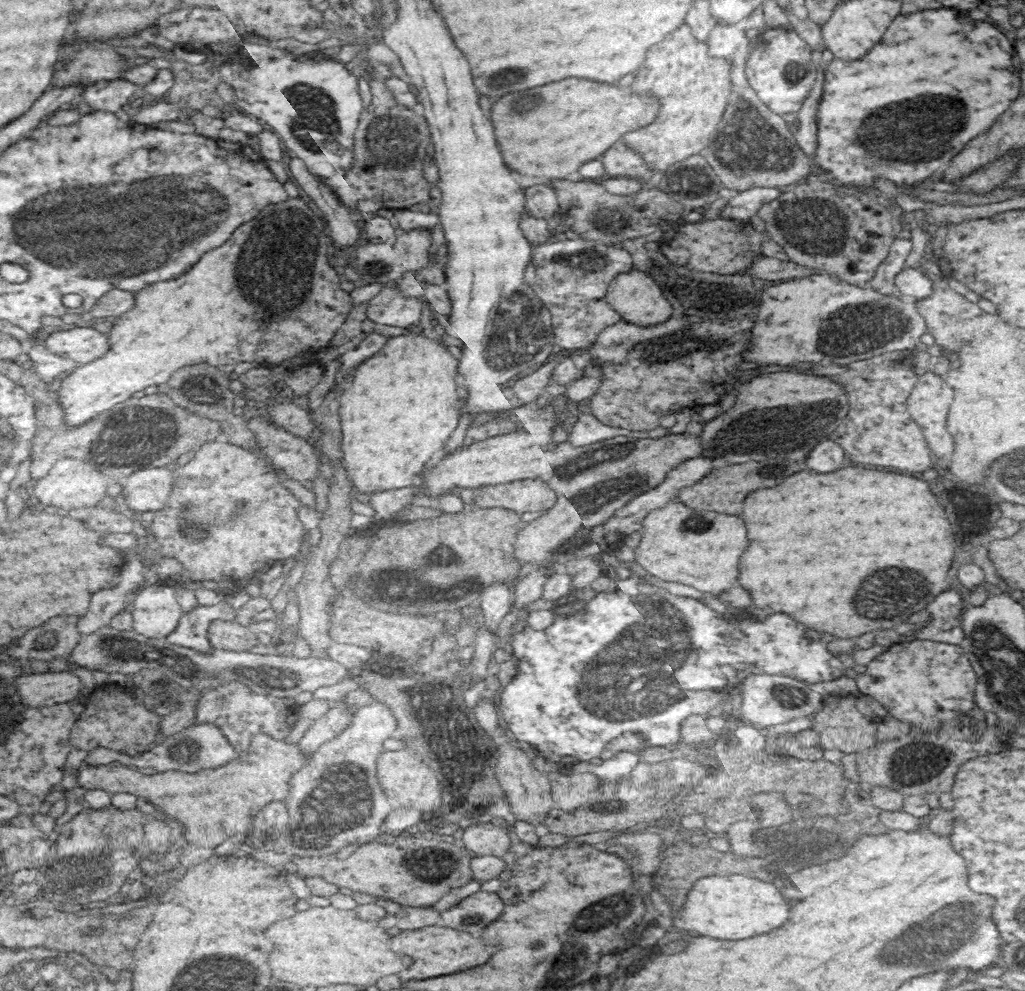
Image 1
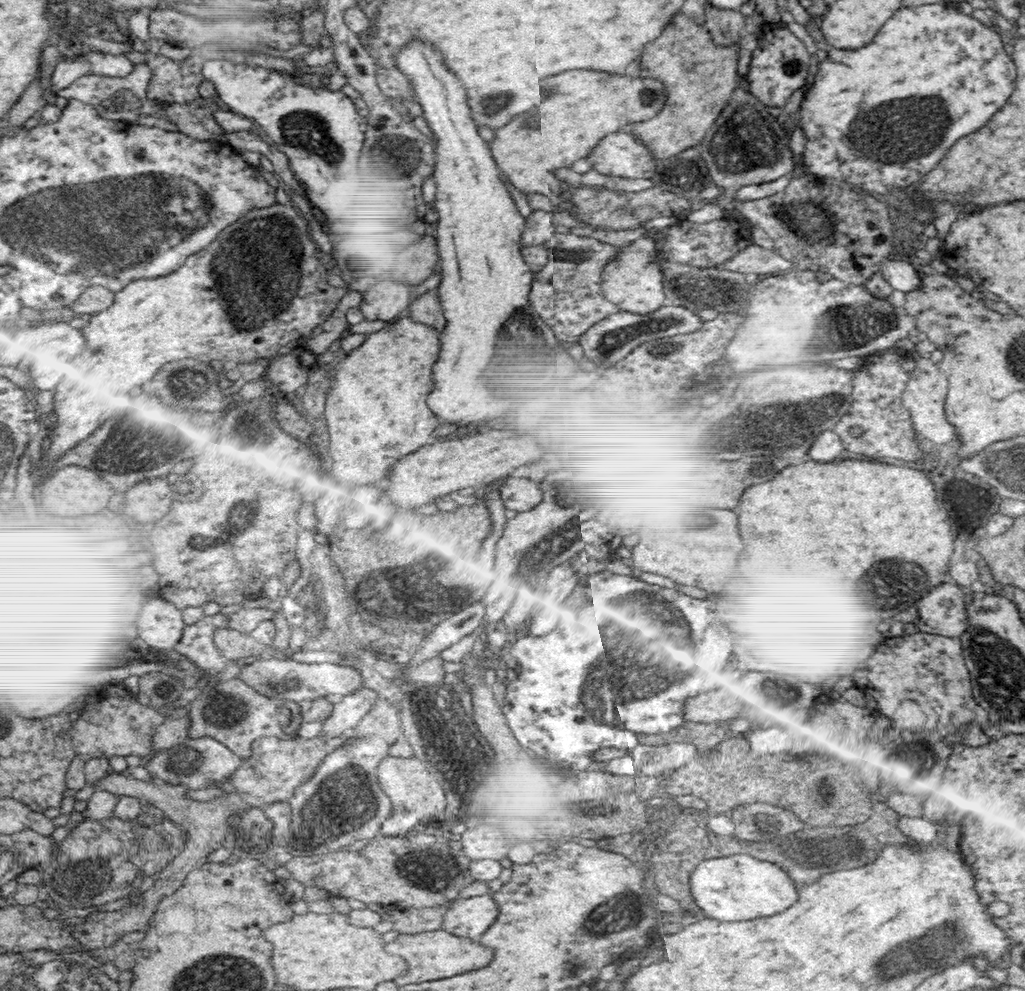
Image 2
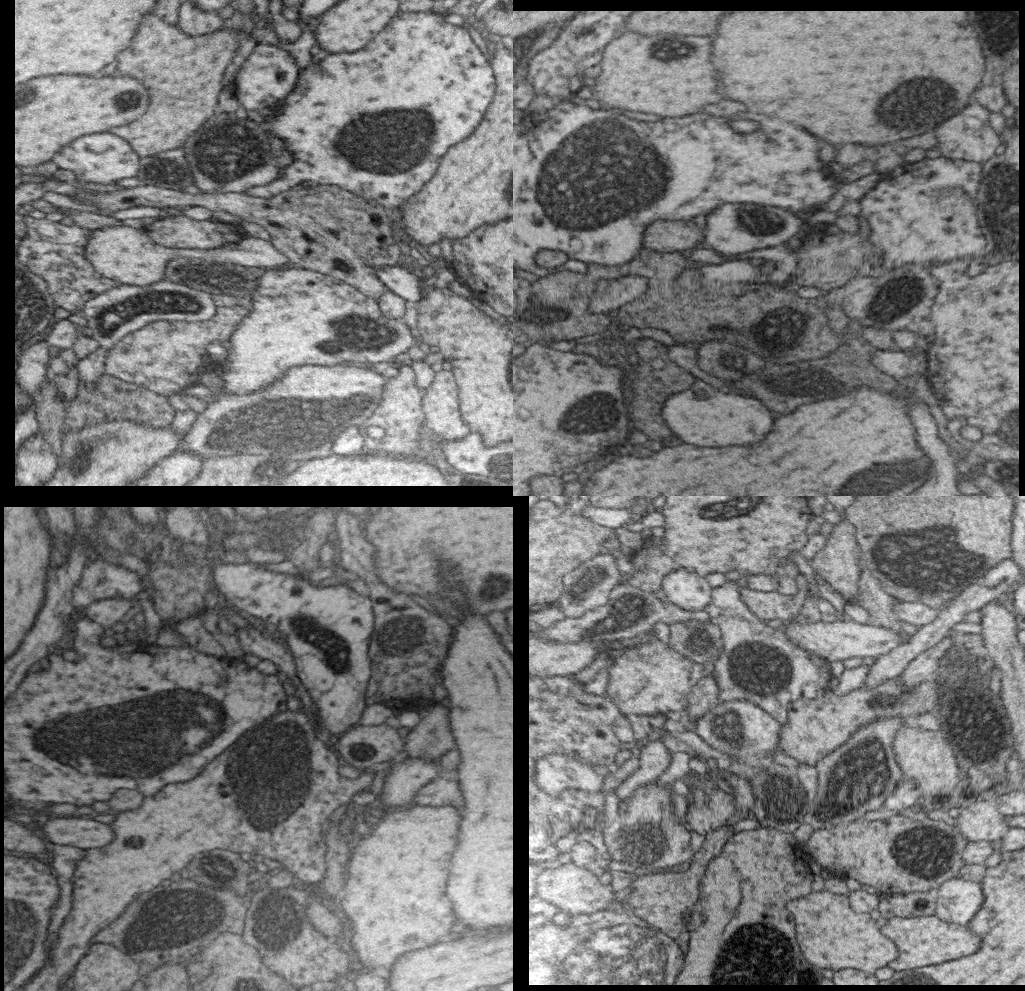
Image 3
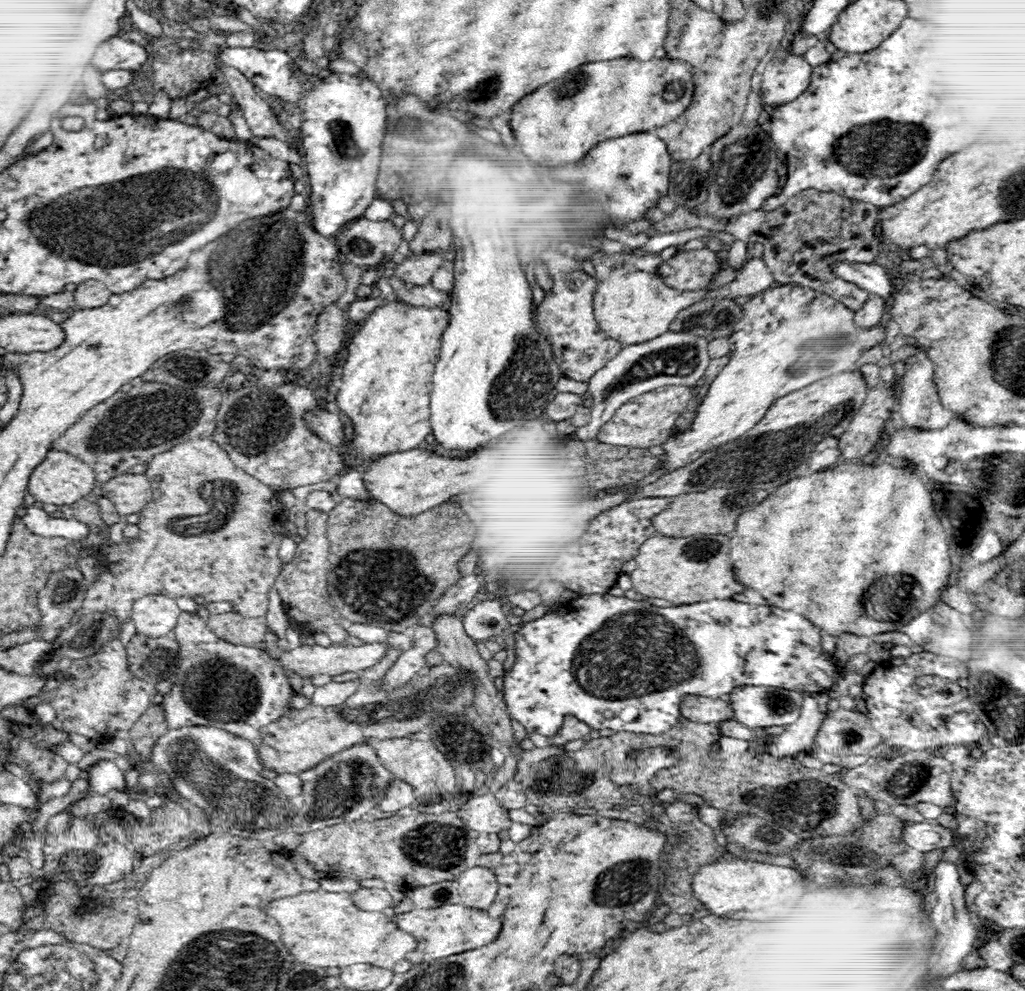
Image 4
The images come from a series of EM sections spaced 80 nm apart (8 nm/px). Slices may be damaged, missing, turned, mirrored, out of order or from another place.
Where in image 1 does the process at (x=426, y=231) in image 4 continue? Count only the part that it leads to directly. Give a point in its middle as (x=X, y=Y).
(x=413, y=247)

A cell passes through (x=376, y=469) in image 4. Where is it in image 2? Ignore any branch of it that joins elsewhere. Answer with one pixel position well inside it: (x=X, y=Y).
(x=440, y=468)

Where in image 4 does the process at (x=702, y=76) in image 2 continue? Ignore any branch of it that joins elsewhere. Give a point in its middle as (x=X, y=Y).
(x=723, y=57)

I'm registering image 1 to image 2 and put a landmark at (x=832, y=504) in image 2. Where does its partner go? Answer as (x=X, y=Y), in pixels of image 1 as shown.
(x=835, y=509)

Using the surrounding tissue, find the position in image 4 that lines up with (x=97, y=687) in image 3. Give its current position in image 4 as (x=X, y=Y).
(x=94, y=158)

